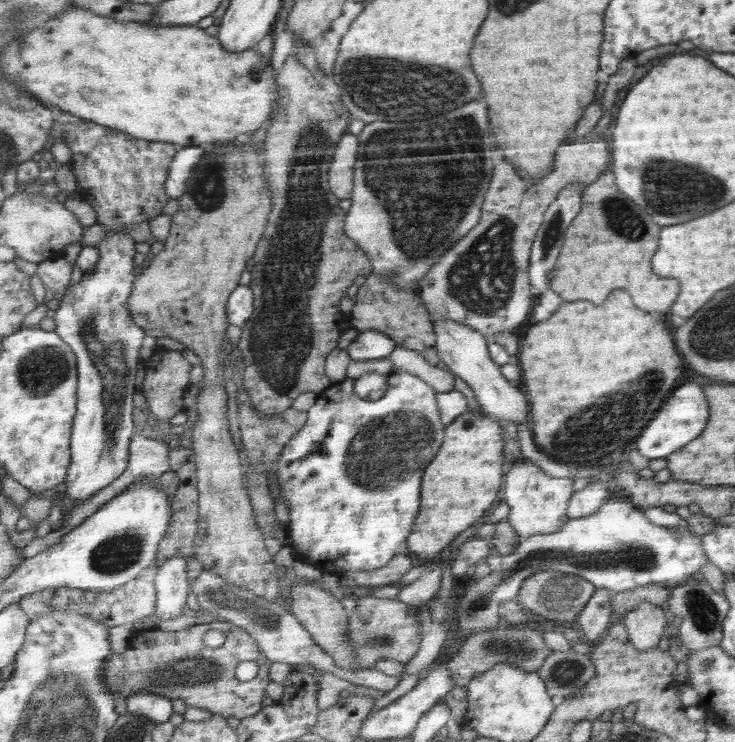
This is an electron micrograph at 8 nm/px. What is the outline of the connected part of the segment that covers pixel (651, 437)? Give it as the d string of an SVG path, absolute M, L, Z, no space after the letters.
M688 382L674 390L674 396L662 406L658 412L658 420L638 436L636 446L633 446L642 456L651 460L668 458L673 452L680 451L685 444L692 442L702 434L709 422L709 399L705 391L696 382Z

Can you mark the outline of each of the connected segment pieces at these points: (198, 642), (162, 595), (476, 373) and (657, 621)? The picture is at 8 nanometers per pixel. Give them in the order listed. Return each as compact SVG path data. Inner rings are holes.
M232 622L196 624L180 631L143 630L132 634L130 641L126 651L109 656L105 672L112 693L125 695L126 702L133 694L154 692L170 699L180 698L188 706L239 719L254 716L262 708L260 702L264 698L264 688L270 684L268 668L272 662L264 656L260 658L257 640ZM208 630L224 632L225 642L217 648L204 645L204 634ZM244 660L257 662L259 669L252 680L240 681L235 675L236 666Z
M177 554L158 567L159 571L153 578L158 593L155 619L166 621L184 614L186 597L190 592L186 579L187 564L187 558Z
M445 316L432 319L432 322L436 334L434 350L446 365L445 368L458 378L462 378L472 388L479 410L492 418L503 418L517 424L528 422L526 394L522 394L518 390L518 386L514 387L508 384L508 379L501 371L501 365L490 356L488 340L485 335L470 325L460 324L456 320L445 318Z
M641 602L640 606L628 612L621 623L628 630L629 639L637 649L648 651L662 638L666 618L659 606L651 602Z

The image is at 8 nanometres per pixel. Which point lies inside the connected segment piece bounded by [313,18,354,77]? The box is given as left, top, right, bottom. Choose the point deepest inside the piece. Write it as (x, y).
(326, 48)

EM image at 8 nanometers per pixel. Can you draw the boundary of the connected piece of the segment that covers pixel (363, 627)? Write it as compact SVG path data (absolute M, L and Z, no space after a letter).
M368 595L357 599L356 609L349 614L349 644L355 652L355 663L362 669L372 669L380 660L391 658L408 662L421 646L418 633L420 620L410 612L412 604L396 599Z

